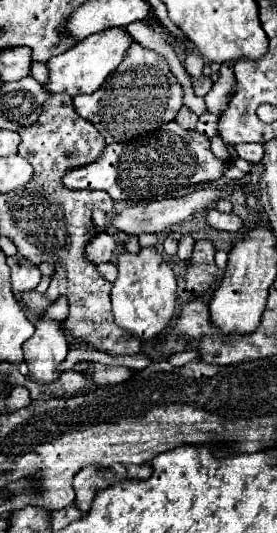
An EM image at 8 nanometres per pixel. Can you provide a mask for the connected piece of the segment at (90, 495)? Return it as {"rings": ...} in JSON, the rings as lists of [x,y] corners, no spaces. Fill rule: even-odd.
{"rings":[[[114,464],[112,468],[82,468],[74,478],[74,490],[76,490],[76,508],[86,514],[90,510],[90,504],[96,496],[96,492],[114,486],[120,480],[146,480],[150,478],[152,468],[150,466],[124,466]]]}

